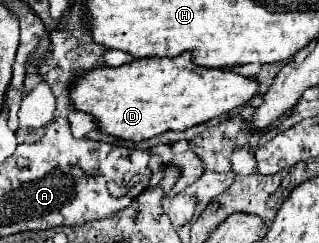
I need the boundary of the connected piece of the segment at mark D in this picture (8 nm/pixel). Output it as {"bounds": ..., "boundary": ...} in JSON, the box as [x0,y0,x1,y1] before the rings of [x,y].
{"bounds":[71,52,259,142],"boundary":[[[185,52],[177,58],[143,58],[117,68],[101,66],[91,72],[85,72],[71,88],[71,102],[77,110],[93,114],[99,122],[101,132],[117,138],[141,142],[169,130],[187,130],[191,126],[197,126],[221,114],[227,114],[235,108],[241,108],[257,94],[257,90],[259,90],[259,82],[255,78],[245,78],[229,68],[199,66],[193,62],[191,52]]]}

